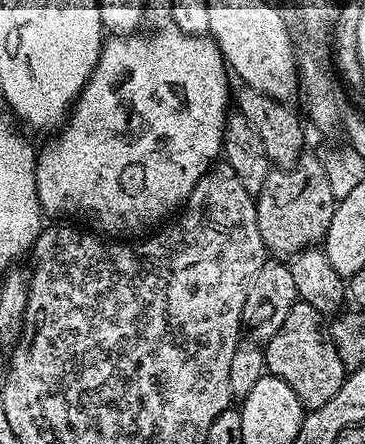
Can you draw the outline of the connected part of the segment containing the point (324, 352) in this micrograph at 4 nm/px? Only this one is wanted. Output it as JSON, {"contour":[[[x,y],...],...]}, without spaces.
{"contour":[[[297,300],[290,308],[282,328],[263,347],[268,374],[286,380],[294,388],[294,396],[308,410],[322,408],[342,388],[346,371],[339,360],[335,341],[331,339],[325,315],[318,308]]]}

